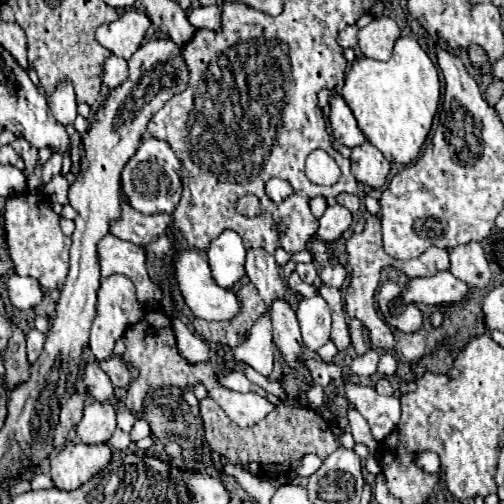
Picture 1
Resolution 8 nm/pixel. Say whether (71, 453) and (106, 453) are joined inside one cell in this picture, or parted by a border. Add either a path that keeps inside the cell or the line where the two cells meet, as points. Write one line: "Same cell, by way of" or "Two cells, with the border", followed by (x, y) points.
Same cell, by way of (88, 459)

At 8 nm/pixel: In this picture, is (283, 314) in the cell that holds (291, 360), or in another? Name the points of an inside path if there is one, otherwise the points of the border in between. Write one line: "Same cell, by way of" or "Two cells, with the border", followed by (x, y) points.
Same cell, by way of (287, 337)

